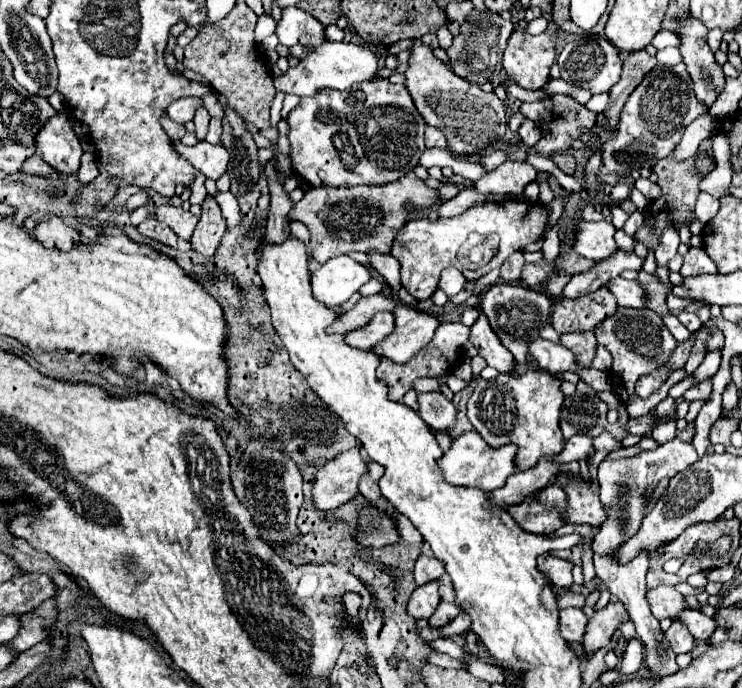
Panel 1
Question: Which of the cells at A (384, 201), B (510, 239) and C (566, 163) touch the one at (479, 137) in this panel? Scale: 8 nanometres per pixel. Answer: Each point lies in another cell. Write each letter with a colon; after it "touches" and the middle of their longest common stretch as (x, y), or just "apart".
A: apart
B: apart
C: apart

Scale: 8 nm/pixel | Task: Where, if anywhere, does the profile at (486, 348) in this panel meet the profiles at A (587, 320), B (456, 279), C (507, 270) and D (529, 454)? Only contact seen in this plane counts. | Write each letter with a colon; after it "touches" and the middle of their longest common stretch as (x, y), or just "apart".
A: apart
B: apart
C: apart
D: touches (508, 373)

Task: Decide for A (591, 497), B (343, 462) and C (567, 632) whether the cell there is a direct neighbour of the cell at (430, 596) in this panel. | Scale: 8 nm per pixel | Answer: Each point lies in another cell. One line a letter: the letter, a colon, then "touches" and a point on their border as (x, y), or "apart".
A: apart
B: apart
C: apart

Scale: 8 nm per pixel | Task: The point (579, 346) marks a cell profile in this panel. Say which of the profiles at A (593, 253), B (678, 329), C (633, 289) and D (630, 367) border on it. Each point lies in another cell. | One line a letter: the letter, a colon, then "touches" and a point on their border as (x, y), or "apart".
A: apart
B: apart
C: apart
D: touches (595, 337)

